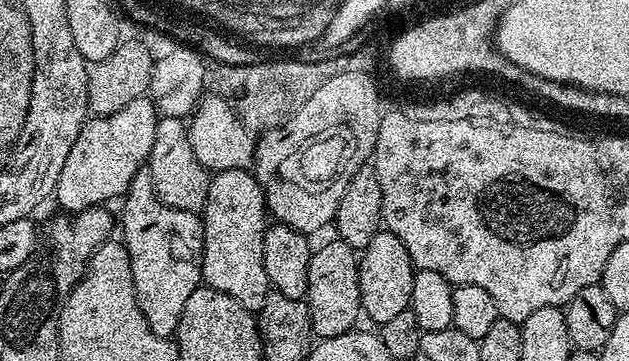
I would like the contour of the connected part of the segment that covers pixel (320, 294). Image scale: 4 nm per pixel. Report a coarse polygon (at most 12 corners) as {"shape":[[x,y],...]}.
{"shape":[[340,240],[314,249],[307,305],[318,339],[362,317],[359,254]]}

